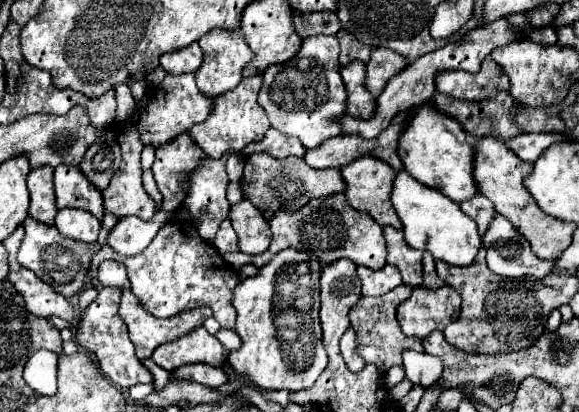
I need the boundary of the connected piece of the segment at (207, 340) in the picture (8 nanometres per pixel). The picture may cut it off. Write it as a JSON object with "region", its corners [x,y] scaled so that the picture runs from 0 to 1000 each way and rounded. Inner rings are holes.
{"region":[[[337,794],[313,823],[271,842],[261,862],[261,871],[285,900],[299,900],[326,881],[358,881],[368,891],[382,891],[385,867],[389,847],[382,828],[371,813],[358,808],[354,794]]]}

